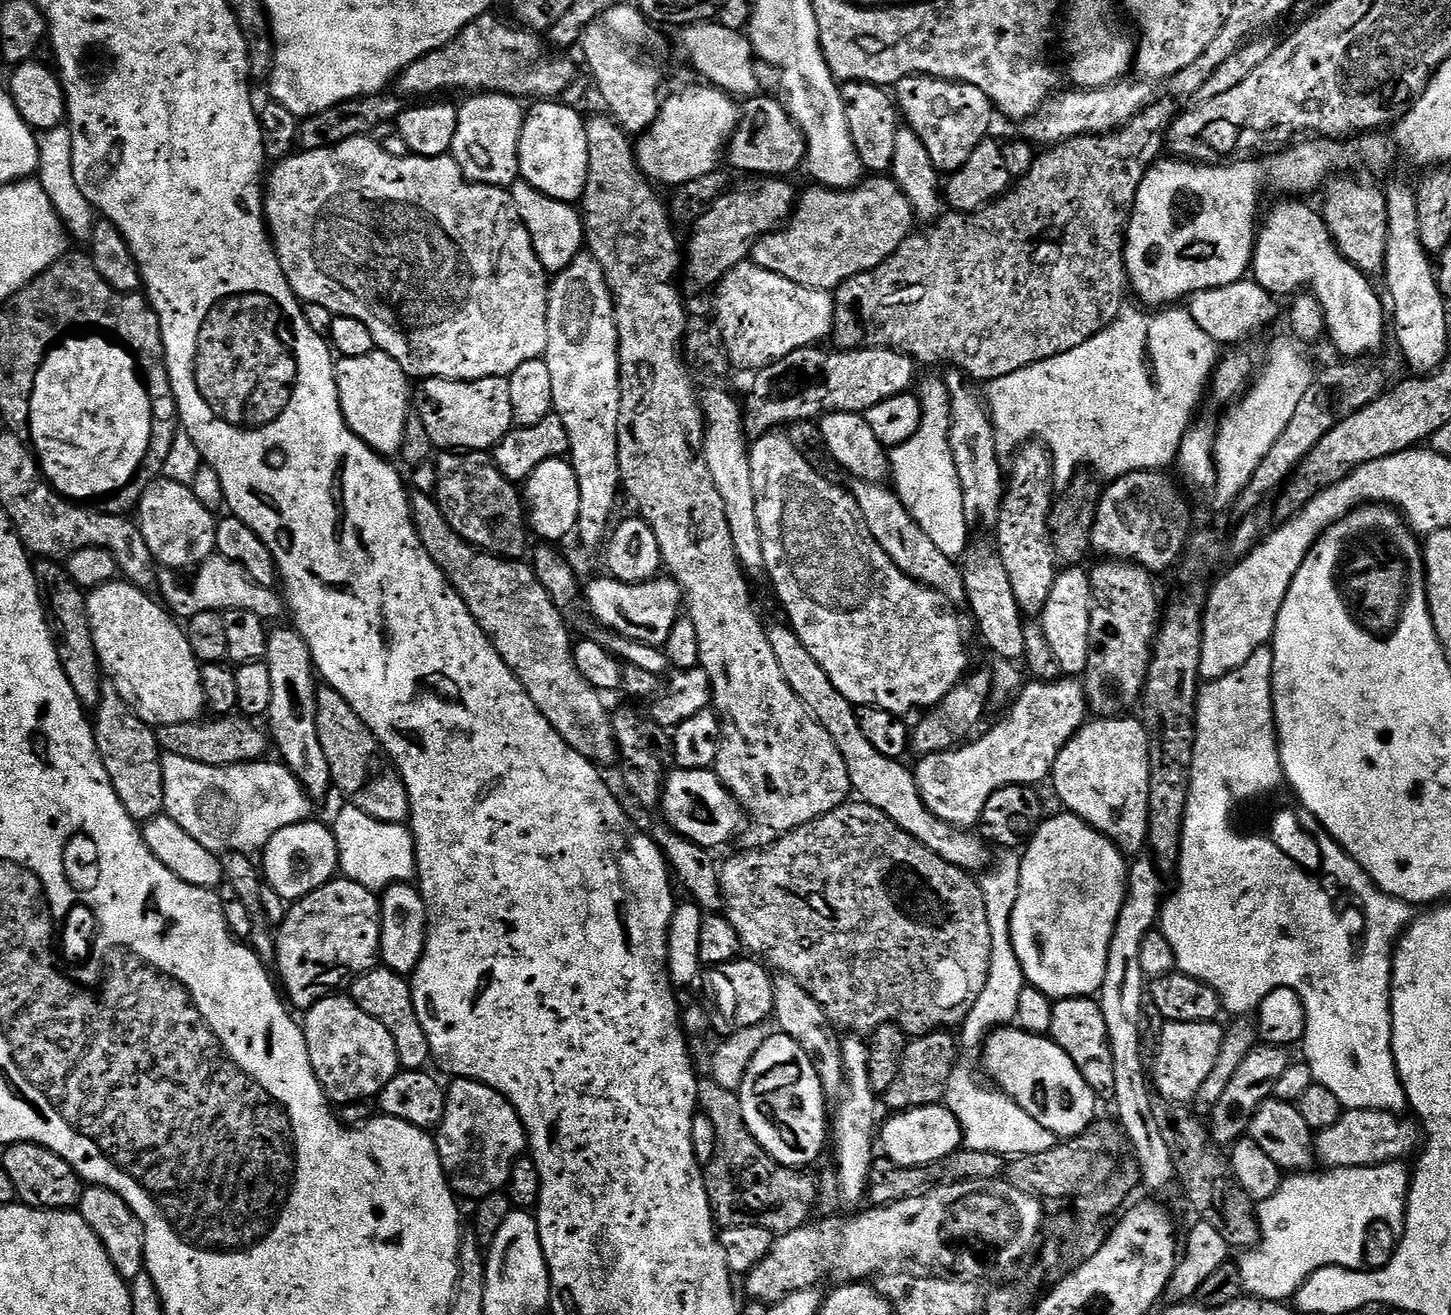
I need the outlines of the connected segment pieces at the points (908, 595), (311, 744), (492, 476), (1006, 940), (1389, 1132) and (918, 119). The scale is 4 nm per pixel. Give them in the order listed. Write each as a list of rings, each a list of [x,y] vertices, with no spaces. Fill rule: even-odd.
[[[767,434],[751,441],[748,461],[756,495],[756,513],[764,555],[764,568],[772,579],[773,586],[776,587],[776,596],[784,606],[785,614],[788,615],[787,623],[802,642],[802,646],[810,650],[810,658],[814,658],[814,662],[818,662],[818,666],[826,670],[826,678],[830,678],[830,682],[836,687],[836,692],[842,694],[842,698],[849,700],[852,705],[881,708],[901,718],[907,717],[907,712],[912,712],[915,708],[920,708],[919,710],[935,708],[942,702],[942,698],[946,698],[946,694],[950,694],[955,684],[965,679],[969,671],[967,670],[968,648],[964,645],[964,628],[960,625],[959,618],[940,605],[942,597],[935,588],[927,588],[925,584],[919,584],[917,580],[912,580],[902,570],[898,570],[898,566],[894,566],[886,550],[882,550],[882,546],[878,546],[878,542],[870,534],[866,526],[866,518],[862,518],[862,510],[854,497],[845,489],[843,492],[838,485],[831,484],[826,477],[819,476],[816,473],[819,471],[807,455],[803,456],[786,437],[776,435],[778,434]]]
[[[287,627],[288,628],[280,628],[277,630],[277,632],[274,632],[274,630],[268,632],[268,650],[266,653],[266,663],[270,672],[270,706],[268,707],[268,711],[266,713],[266,721],[268,720],[268,728],[266,727],[266,732],[270,737],[274,748],[277,748],[277,750],[280,751],[279,759],[284,763],[284,765],[286,765],[289,770],[292,771],[294,778],[298,778],[298,782],[304,787],[304,791],[308,793],[309,797],[311,797],[313,801],[319,802],[319,800],[327,794],[328,788],[330,792],[330,789],[333,787],[333,783],[332,775],[330,774],[330,768],[326,762],[326,756],[322,754],[322,746],[318,742],[318,734],[316,733],[316,689],[318,687],[318,680],[314,675],[312,655],[306,646],[306,642],[300,637],[300,633],[296,631],[295,627]]]
[[[551,414],[542,419],[542,422],[538,422],[537,425],[534,426],[526,426],[525,428],[521,427],[513,427],[512,431],[507,432],[505,436],[497,442],[494,455],[496,455],[496,468],[501,472],[504,476],[499,476],[496,472],[487,472],[484,468],[476,468],[473,472],[468,472],[472,467],[475,466],[477,457],[472,454],[444,454],[441,460],[438,460],[436,464],[436,469],[438,470],[438,482],[436,483],[436,491],[434,493],[434,499],[437,504],[440,505],[440,512],[446,518],[446,522],[453,528],[456,533],[458,533],[461,538],[464,539],[465,542],[472,545],[473,548],[479,548],[481,552],[490,552],[493,556],[503,556],[506,560],[515,560],[519,561],[521,559],[520,556],[524,551],[528,548],[528,536],[530,537],[529,529],[526,527],[526,509],[525,509],[525,501],[522,499],[521,489],[518,487],[515,488],[514,485],[511,484],[508,480],[519,480],[519,482],[524,482],[528,479],[531,473],[535,470],[536,467],[541,466],[542,462],[546,462],[548,459],[554,459],[556,457],[563,457],[566,452],[566,437],[564,434],[564,427],[562,426],[562,418],[558,418],[556,415]],[[461,468],[462,471],[468,472],[464,477],[461,478],[460,484],[465,488],[465,492],[456,492],[456,471]]]
[[[1015,855],[1005,856],[1008,857],[1001,864],[993,863],[978,880],[982,890],[982,898],[986,902],[986,918],[990,924],[992,953],[990,954],[990,968],[986,984],[982,986],[978,1000],[974,1002],[974,1006],[968,1011],[963,1022],[963,1047],[965,1044],[968,1048],[979,1049],[986,1039],[986,1030],[995,1030],[1015,1021],[1018,1010],[1018,994],[1022,994],[1022,990],[1026,986],[1024,971],[1014,954],[1014,946],[1012,945],[1012,911],[1018,898],[1020,865]]]
[[[1361,1108],[1341,1111],[1338,1122],[1334,1122],[1334,1126],[1315,1133],[1315,1159],[1319,1163],[1321,1160],[1324,1163],[1323,1167],[1328,1170],[1333,1168],[1371,1168],[1377,1164],[1403,1161],[1405,1159],[1403,1156],[1417,1151],[1418,1128],[1411,1119],[1408,1120],[1403,1120],[1400,1114],[1375,1112]]]
[[[907,76],[894,85],[894,100],[906,119],[907,127],[916,132],[940,174],[957,172],[989,135],[994,109],[990,98],[978,86],[959,84],[957,80],[939,80],[933,76]]]

